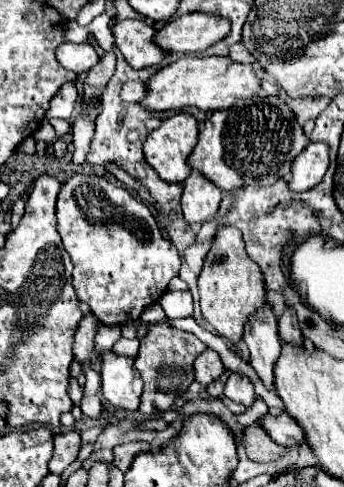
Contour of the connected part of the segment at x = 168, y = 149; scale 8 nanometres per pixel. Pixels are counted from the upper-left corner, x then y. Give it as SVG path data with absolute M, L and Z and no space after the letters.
M174 114L170 118L166 118L160 128L152 130L144 142L144 160L158 172L158 176L164 182L174 182L174 184L182 184L188 176L190 176L190 166L188 166L188 156L194 150L198 140L198 122L194 116L190 114Z

